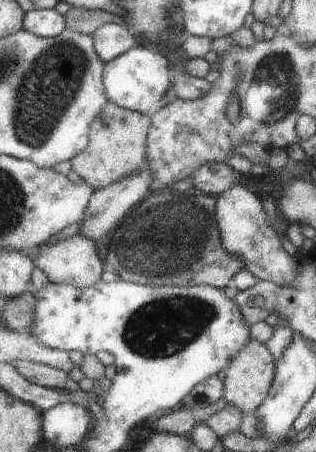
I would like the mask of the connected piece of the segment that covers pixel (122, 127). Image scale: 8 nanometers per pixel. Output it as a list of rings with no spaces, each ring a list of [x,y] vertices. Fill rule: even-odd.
[[[104,102],[100,113],[89,125],[86,147],[69,159],[72,171],[92,189],[103,188],[128,174],[137,172],[145,158],[145,139],[149,130],[149,115]]]

